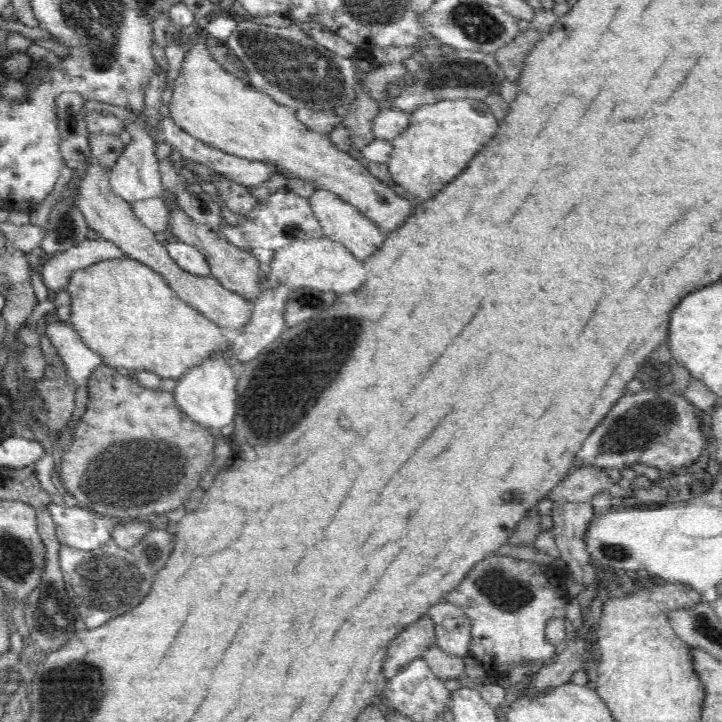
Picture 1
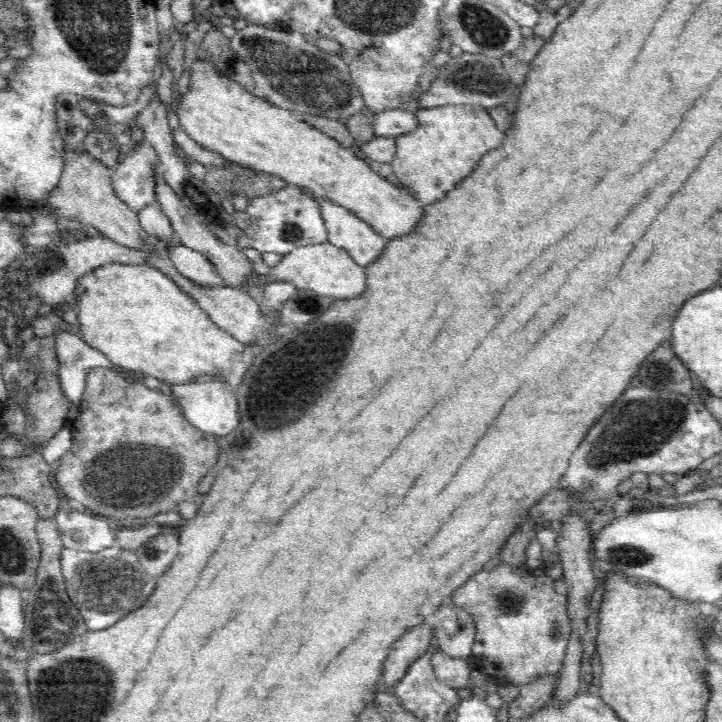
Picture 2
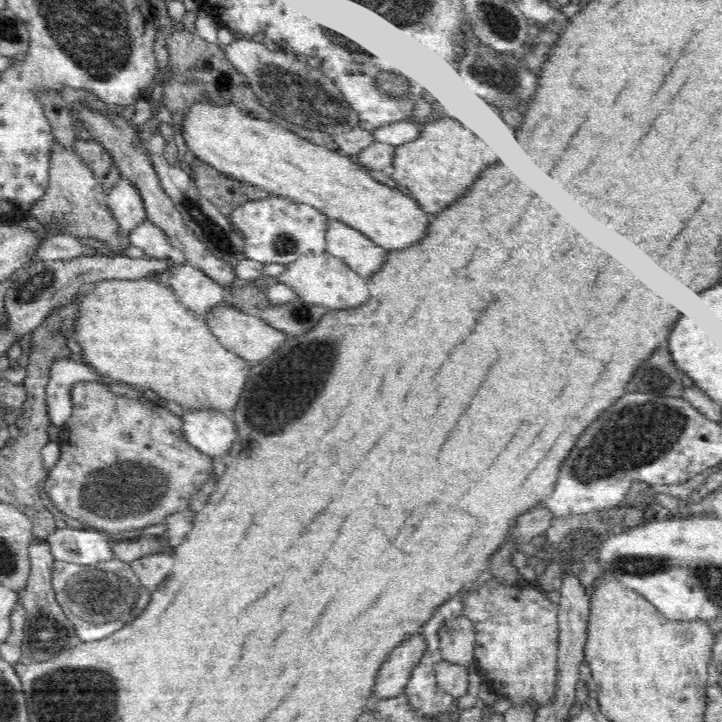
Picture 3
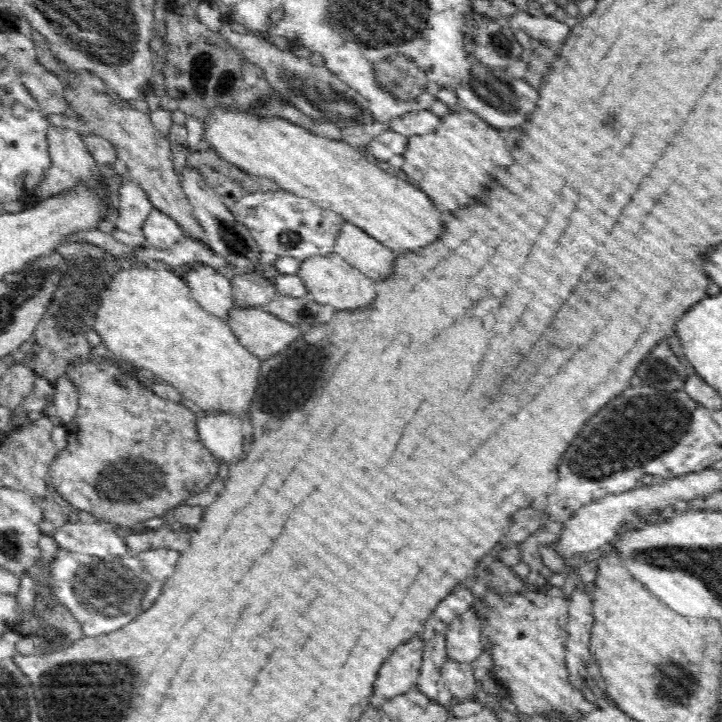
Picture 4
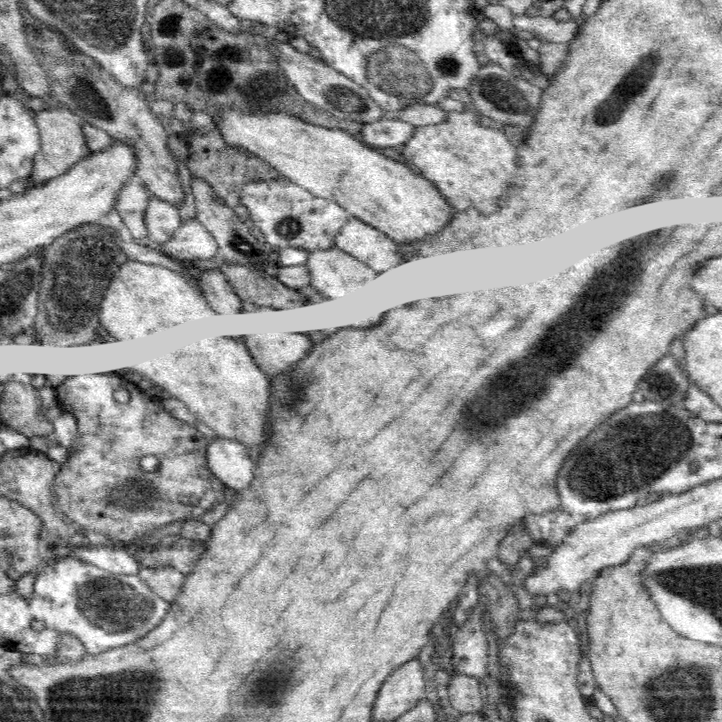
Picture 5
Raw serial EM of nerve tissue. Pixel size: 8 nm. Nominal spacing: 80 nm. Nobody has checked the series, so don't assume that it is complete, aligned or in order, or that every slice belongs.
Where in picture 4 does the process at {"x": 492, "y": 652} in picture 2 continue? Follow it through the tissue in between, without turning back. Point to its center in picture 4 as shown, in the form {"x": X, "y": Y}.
{"x": 528, "y": 632}

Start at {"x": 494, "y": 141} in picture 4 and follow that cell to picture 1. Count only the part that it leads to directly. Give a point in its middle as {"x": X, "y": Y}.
{"x": 442, "y": 137}

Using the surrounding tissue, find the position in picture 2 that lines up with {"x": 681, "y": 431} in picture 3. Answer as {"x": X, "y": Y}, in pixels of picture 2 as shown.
{"x": 686, "y": 425}

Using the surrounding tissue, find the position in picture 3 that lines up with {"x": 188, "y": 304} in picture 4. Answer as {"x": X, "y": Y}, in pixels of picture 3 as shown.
{"x": 180, "y": 315}

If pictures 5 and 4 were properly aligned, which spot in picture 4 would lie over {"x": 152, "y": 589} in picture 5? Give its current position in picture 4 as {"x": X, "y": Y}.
{"x": 149, "y": 574}

